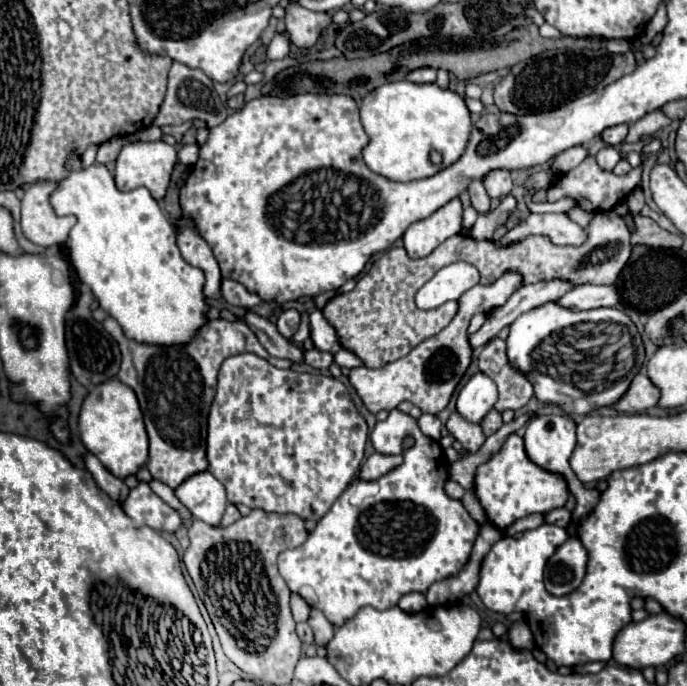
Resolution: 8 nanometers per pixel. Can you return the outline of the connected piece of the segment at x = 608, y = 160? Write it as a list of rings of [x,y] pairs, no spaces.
[[[605,145],[605,147],[595,155],[595,159],[597,159],[597,163],[599,163],[601,169],[613,171],[613,167],[615,167],[615,165],[619,163],[619,159],[621,159],[621,153],[619,153],[615,147]]]

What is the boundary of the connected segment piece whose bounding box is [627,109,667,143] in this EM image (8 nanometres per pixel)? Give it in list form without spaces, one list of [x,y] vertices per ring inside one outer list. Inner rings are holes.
[[[661,109],[657,111],[651,111],[647,113],[645,117],[641,117],[639,121],[635,121],[631,127],[629,127],[629,137],[627,137],[627,143],[637,143],[641,141],[643,137],[653,137],[659,129],[667,127],[667,117]]]

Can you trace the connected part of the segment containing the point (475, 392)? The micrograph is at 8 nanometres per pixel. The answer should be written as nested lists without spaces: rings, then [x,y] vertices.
[[[477,373],[459,391],[459,397],[457,397],[457,413],[463,419],[467,419],[469,423],[481,425],[483,417],[493,409],[495,401],[497,401],[495,383],[487,375]]]

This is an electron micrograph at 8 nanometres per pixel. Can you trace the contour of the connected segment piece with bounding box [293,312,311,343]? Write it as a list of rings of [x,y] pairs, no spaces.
[[[302,313],[301,317],[301,325],[299,325],[299,331],[295,333],[295,337],[293,337],[293,341],[295,343],[303,343],[307,337],[309,337],[309,333],[311,333],[311,327],[309,327],[309,313]]]

